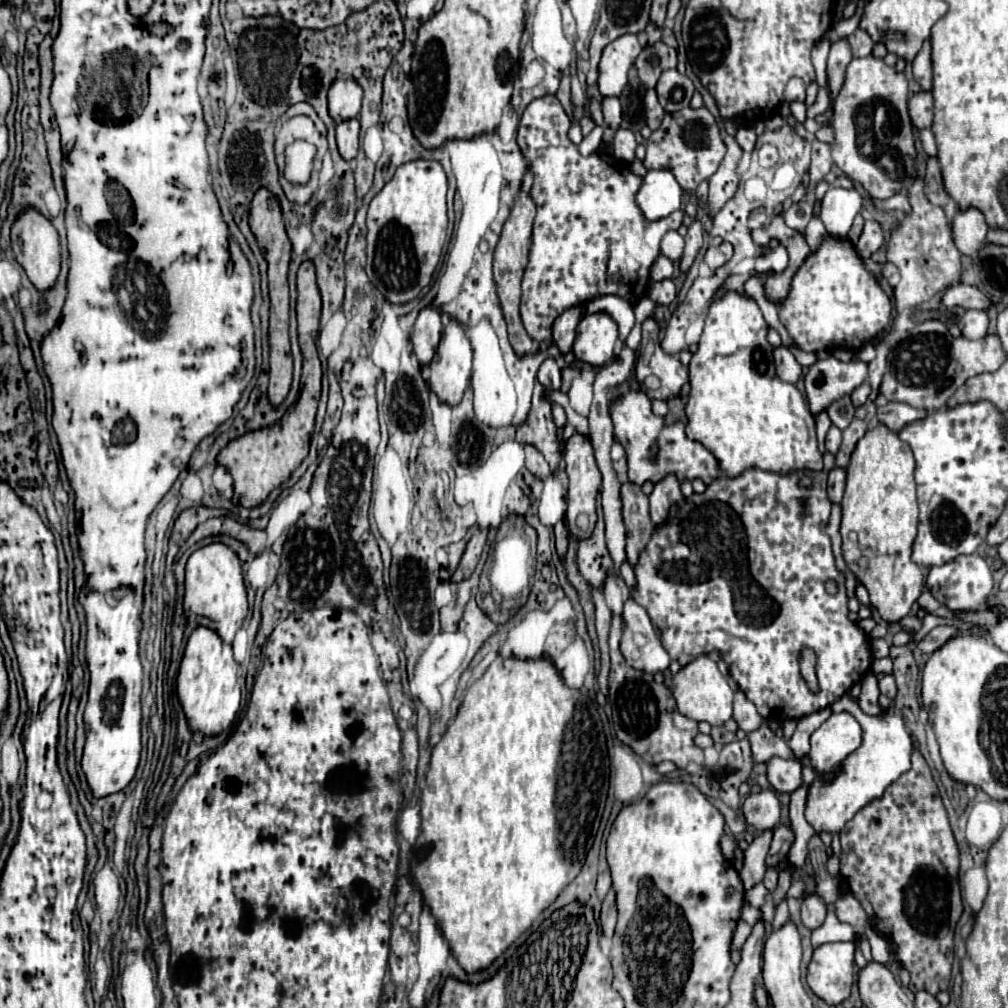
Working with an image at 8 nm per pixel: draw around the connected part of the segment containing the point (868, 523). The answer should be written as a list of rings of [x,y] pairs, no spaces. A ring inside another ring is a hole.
[[[877,424],[857,442],[847,466],[847,488],[841,500],[843,558],[855,578],[869,590],[871,606],[887,622],[897,622],[907,616],[923,592],[923,572],[911,560],[911,548],[917,536],[915,466],[911,448],[897,432],[885,428],[885,424]],[[861,558],[869,560],[867,570],[859,566]]]

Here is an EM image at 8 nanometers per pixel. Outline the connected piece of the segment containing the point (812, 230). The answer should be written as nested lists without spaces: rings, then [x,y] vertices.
[[[811,218],[811,222],[803,230],[803,236],[805,236],[807,244],[811,246],[811,250],[817,250],[819,244],[823,242],[823,238],[827,236],[827,230],[819,218]]]

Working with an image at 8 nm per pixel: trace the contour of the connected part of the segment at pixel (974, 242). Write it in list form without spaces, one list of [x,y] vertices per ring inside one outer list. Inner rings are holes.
[[[973,206],[967,210],[957,210],[951,220],[951,236],[959,252],[969,258],[975,258],[977,250],[983,246],[987,230],[989,226],[985,222],[985,216]]]

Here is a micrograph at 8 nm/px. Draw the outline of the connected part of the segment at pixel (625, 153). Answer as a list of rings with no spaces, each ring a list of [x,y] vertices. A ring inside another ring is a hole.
[[[619,128],[615,138],[613,138],[613,148],[615,148],[615,158],[631,162],[635,158],[635,134],[631,130],[623,130]]]

